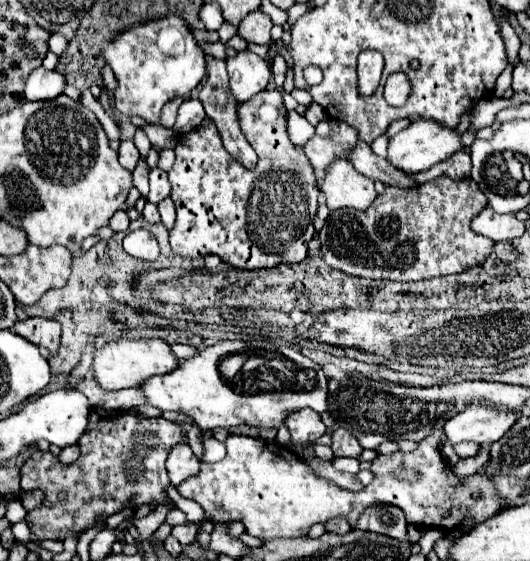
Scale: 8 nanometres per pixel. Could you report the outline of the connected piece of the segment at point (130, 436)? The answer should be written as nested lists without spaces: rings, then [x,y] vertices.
[[[92,408],[90,422],[86,432],[82,434],[80,446],[80,458],[74,464],[62,464],[56,456],[50,452],[36,450],[22,466],[22,490],[42,490],[46,496],[46,504],[30,510],[26,516],[26,522],[36,534],[38,540],[64,540],[68,532],[84,532],[90,526],[94,526],[94,520],[106,520],[110,514],[122,510],[124,506],[138,508],[140,504],[148,502],[152,506],[170,502],[166,496],[166,458],[174,444],[186,440],[186,436],[180,432],[180,426],[176,422],[168,422],[164,418],[148,418],[138,420],[132,410],[104,410],[104,408]]]

